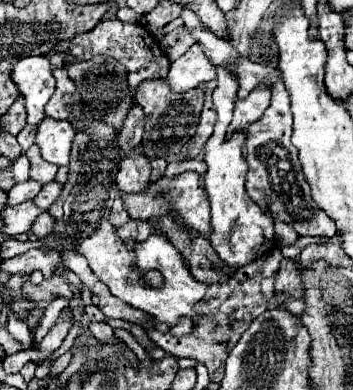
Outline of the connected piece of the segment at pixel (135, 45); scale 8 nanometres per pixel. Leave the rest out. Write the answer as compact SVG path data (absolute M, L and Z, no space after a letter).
M116 17L100 21L92 31L86 31L82 35L76 35L68 47L68 57L66 61L74 61L74 59L90 59L92 55L110 55L114 59L118 59L120 63L126 65L128 71L128 79L130 79L130 89L134 89L138 83L152 79L152 77L166 77L170 61L164 55L160 43L156 43L152 39L152 35L146 31L146 27L142 27L140 23L122 23Z

